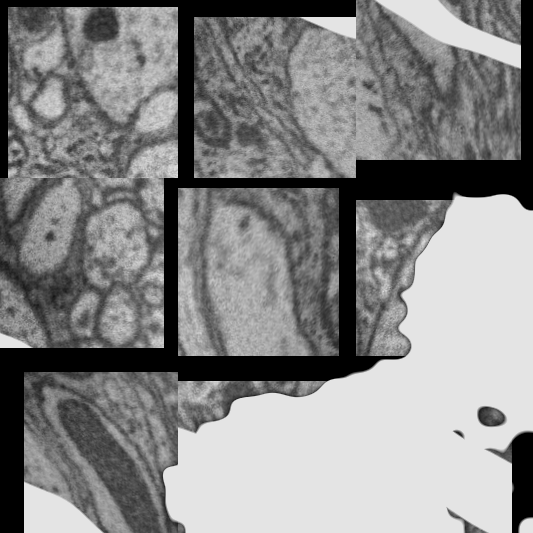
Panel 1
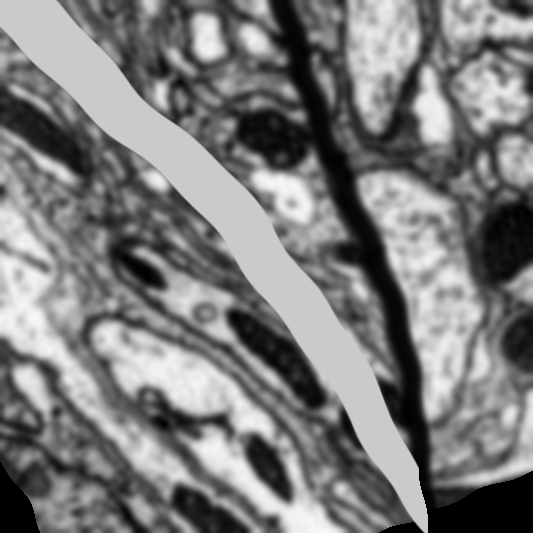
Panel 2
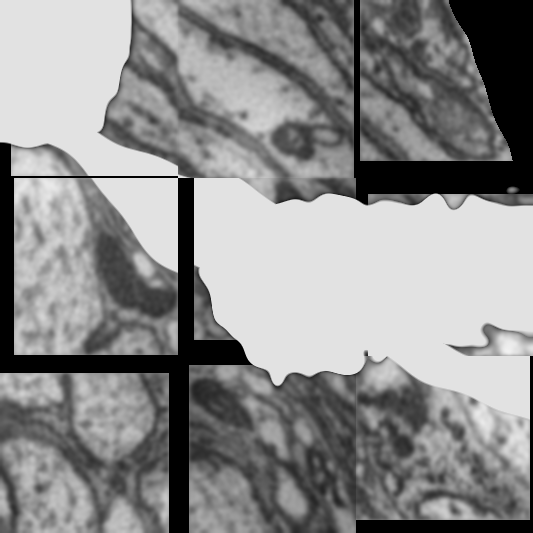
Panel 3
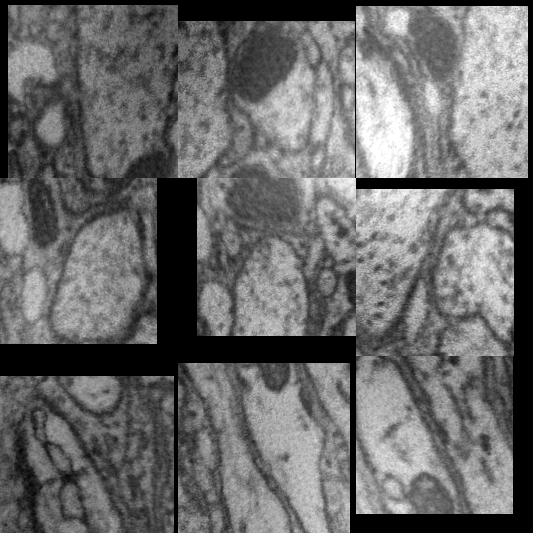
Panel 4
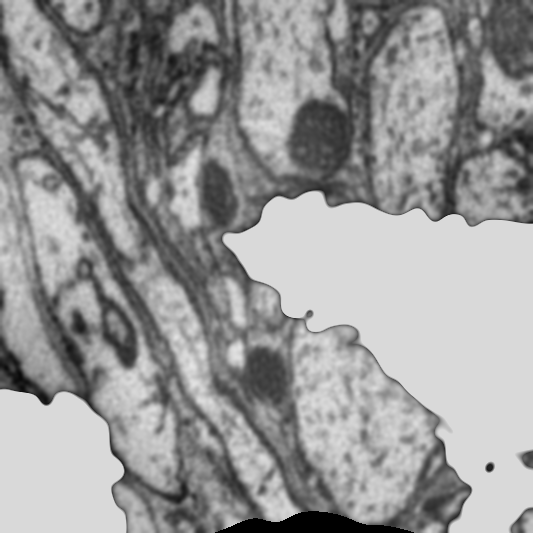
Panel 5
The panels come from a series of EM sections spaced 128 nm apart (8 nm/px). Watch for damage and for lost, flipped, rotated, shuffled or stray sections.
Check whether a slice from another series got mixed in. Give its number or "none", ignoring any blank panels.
none

